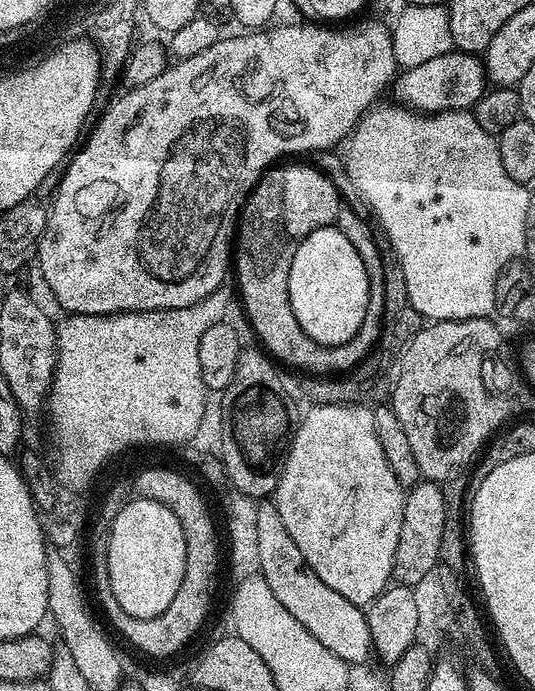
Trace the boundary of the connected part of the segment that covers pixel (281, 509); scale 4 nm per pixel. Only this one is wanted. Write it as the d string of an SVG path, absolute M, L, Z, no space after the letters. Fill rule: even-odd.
M354 404L311 409L292 436L292 445L288 448L274 493L282 526L286 526L290 538L294 538L294 546L302 550L302 558L306 558L310 570L314 570L330 590L338 590L342 598L350 598L350 602L361 606L373 604L390 587L402 534L406 495L405 485L398 482L382 452L372 413L371 407Z

